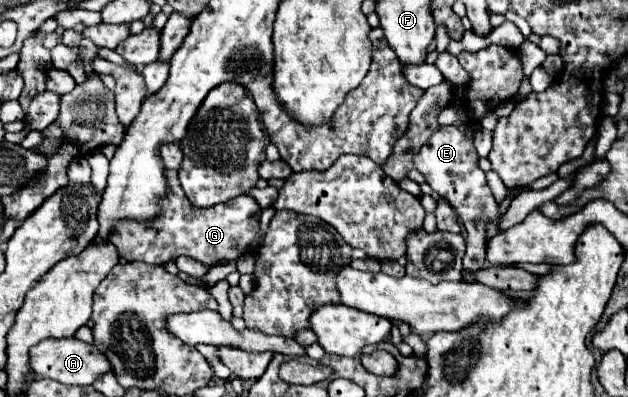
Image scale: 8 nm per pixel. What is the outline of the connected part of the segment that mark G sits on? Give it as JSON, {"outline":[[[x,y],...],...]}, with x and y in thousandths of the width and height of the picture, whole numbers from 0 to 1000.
{"outline":[[[264,428],[264,458],[268,484],[264,499],[258,499],[258,539],[252,549],[242,549],[236,564],[194,554],[188,559],[188,569],[182,569],[175,610],[188,625],[194,650],[201,650],[204,660],[223,655],[232,665],[261,670],[283,645],[303,645],[325,670],[341,670],[347,660],[379,655],[382,645],[398,635],[401,610],[411,599],[411,554],[417,529],[411,509],[404,509],[404,499],[385,489],[379,499],[369,499],[366,509],[318,529],[303,519],[303,504],[283,469],[280,428]]]}

